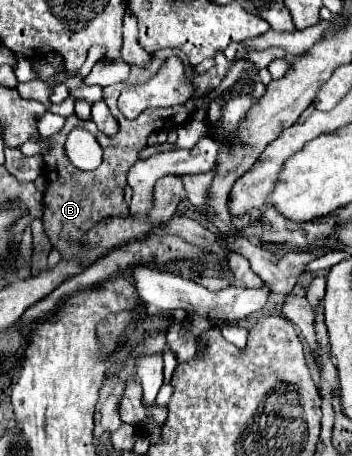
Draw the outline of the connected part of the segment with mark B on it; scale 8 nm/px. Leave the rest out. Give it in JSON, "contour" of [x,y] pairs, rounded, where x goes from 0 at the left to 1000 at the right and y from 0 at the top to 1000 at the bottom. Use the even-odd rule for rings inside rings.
{"contour":[[[318,184],[318,189],[295,189],[290,202],[295,202],[295,224],[307,228],[318,254],[330,259],[330,268],[341,276],[330,298],[295,298],[273,281],[267,268],[233,263],[216,250],[205,250],[205,254],[188,259],[188,272],[182,272],[182,281],[170,289],[159,289],[159,294],[148,294],[136,303],[125,303],[114,294],[102,294],[91,303],[91,311],[119,311],[119,307],[142,311],[142,325],[131,333],[119,333],[125,386],[136,395],[136,425],[125,421],[125,469],[119,482],[125,482],[125,500],[131,500],[131,513],[142,522],[142,535],[153,544],[165,544],[182,566],[205,566],[205,561],[227,557],[227,544],[210,539],[210,535],[222,533],[233,509],[250,509],[250,500],[261,500],[273,487],[284,487],[290,478],[307,478],[307,474],[335,474],[335,469],[358,474],[364,469],[364,452],[352,447],[347,417],[358,408],[364,373],[392,351],[392,333],[415,320],[415,303],[432,289],[443,289],[443,285],[466,285],[466,289],[500,285],[511,272],[523,272],[534,263],[534,254],[545,254],[551,232],[557,232],[551,228],[557,219],[540,219],[540,224],[528,224],[517,232],[409,241],[386,263],[358,263],[347,254],[347,246],[330,237],[330,215],[347,202],[347,193]],[[216,276],[233,276],[250,289],[273,294],[273,307],[278,307],[278,316],[295,329],[290,360],[273,373],[261,373],[261,377],[233,377],[233,373],[210,368],[199,360],[199,351],[188,346],[188,338],[182,338],[182,307],[188,307],[193,289],[205,281],[216,281]]]}

